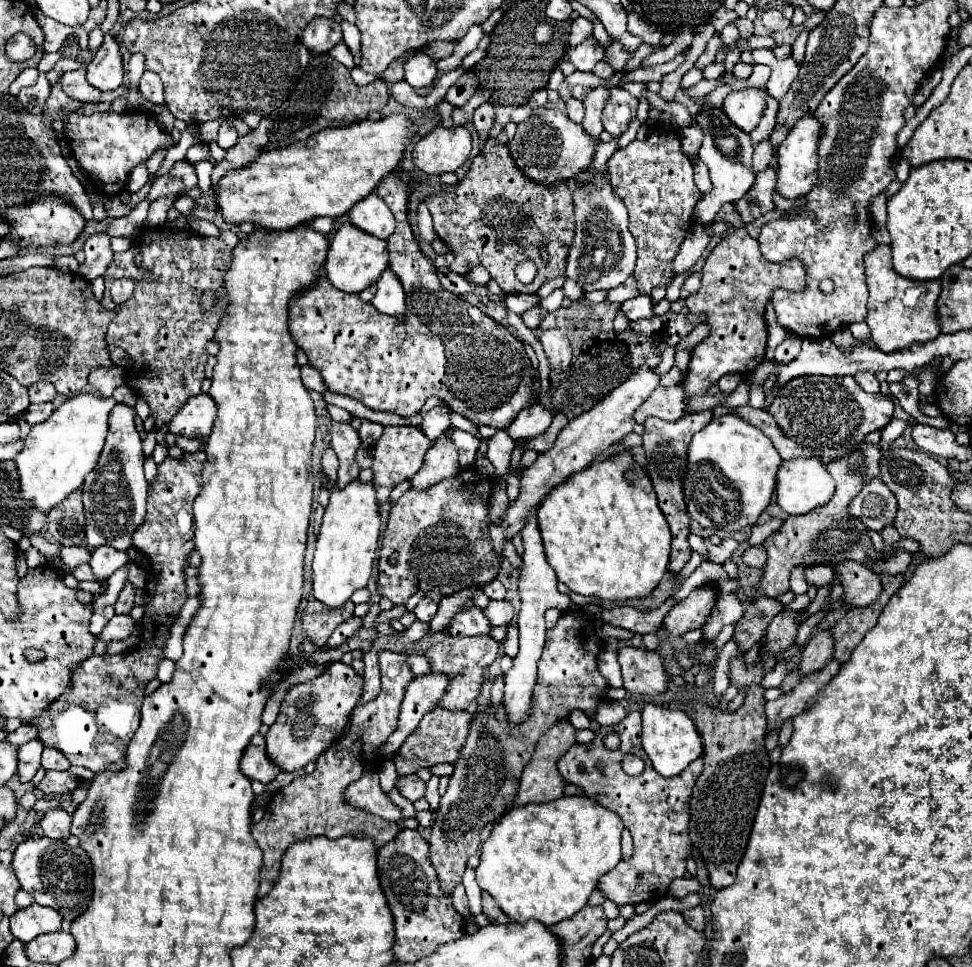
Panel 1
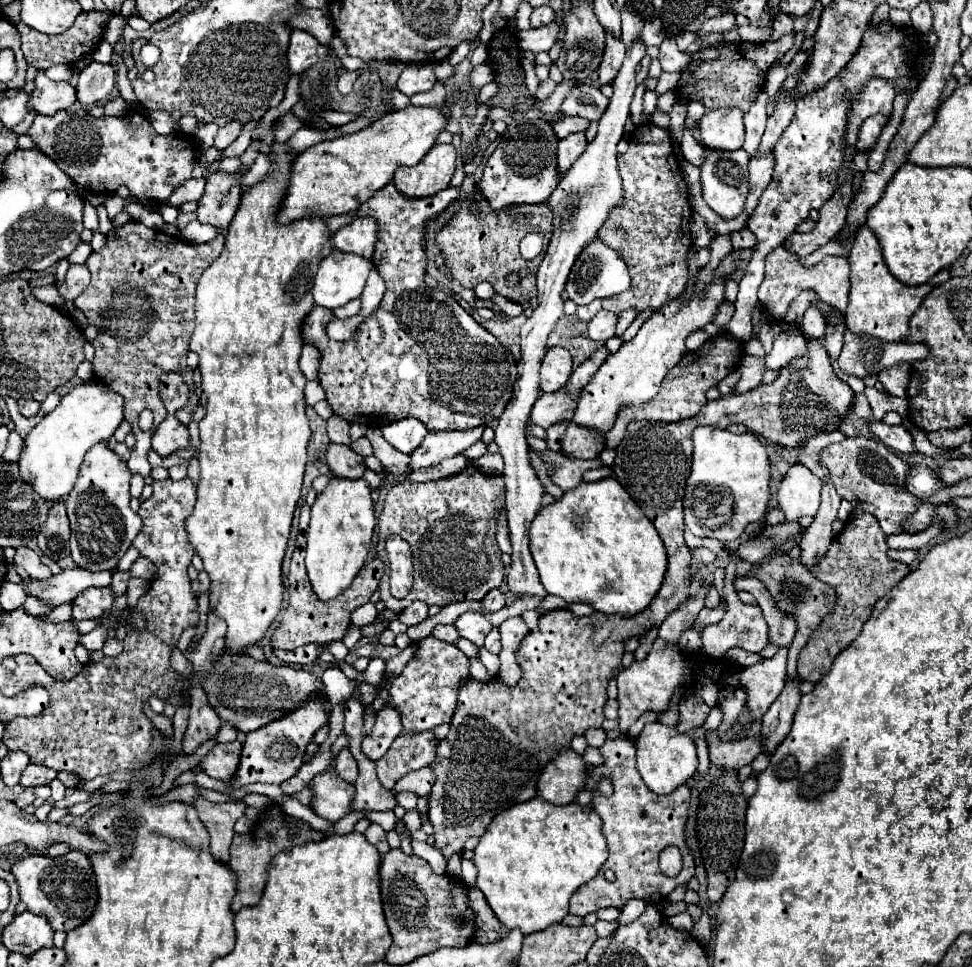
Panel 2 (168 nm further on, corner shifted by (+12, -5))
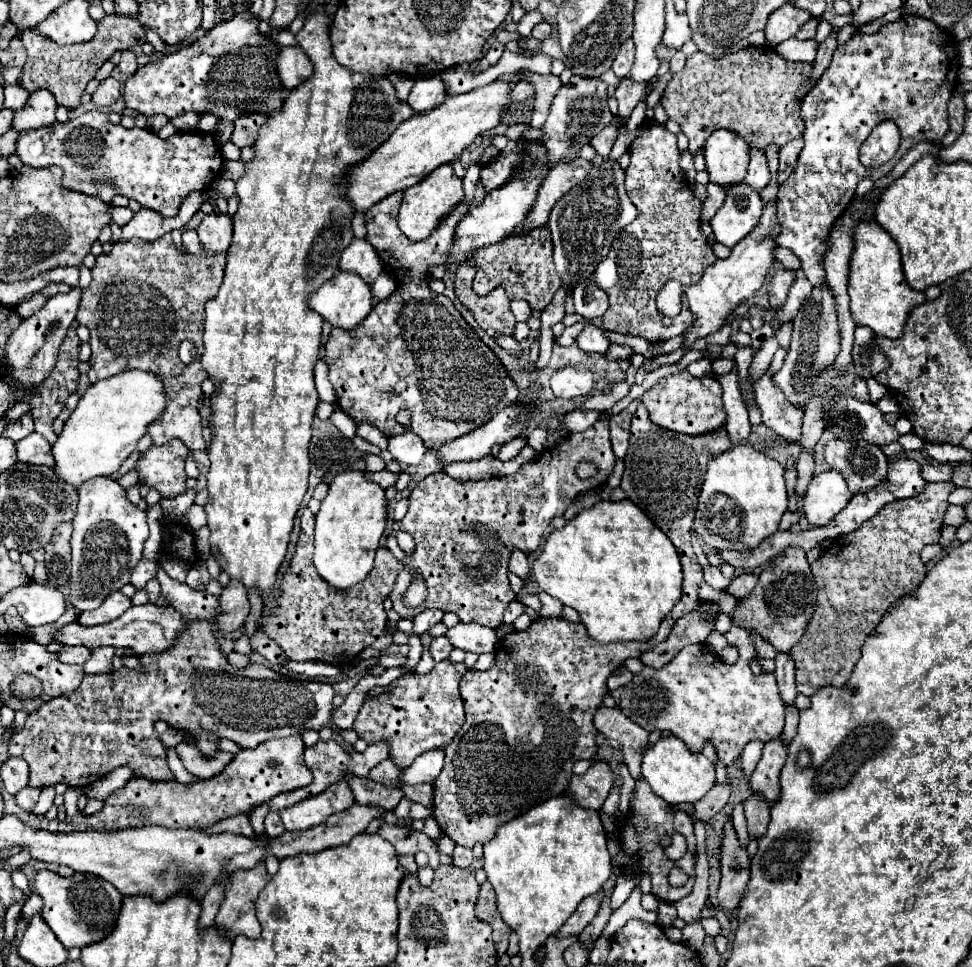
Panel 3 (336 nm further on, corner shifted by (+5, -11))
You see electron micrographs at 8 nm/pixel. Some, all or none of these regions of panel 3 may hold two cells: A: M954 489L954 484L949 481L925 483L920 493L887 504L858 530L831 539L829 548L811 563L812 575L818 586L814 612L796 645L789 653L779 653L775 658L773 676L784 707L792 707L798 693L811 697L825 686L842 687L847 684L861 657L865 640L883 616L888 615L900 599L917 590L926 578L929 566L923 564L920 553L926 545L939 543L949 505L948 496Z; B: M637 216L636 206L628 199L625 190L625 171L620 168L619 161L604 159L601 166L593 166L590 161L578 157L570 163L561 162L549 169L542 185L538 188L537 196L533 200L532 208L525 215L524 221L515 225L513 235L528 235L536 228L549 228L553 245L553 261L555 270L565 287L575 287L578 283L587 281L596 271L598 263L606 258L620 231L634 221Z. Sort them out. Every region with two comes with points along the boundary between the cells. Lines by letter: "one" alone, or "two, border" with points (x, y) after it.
A: two, border (789, 653), (788, 655), (794, 665), (795, 688), (799, 692)
B: two, border (593, 166), (585, 177), (554, 205), (550, 212), (547, 226)

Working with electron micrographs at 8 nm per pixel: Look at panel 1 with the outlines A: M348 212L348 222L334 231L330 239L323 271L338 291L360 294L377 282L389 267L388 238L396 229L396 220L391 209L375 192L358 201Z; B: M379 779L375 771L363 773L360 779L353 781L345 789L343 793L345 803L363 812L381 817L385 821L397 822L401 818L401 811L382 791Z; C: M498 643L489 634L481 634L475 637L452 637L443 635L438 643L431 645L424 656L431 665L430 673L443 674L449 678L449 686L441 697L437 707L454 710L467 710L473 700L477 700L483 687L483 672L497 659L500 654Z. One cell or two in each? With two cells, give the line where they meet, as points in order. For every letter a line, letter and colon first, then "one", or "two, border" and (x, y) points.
A: two, border (348, 223), (352, 223), (365, 232), (387, 240)
B: one
C: one

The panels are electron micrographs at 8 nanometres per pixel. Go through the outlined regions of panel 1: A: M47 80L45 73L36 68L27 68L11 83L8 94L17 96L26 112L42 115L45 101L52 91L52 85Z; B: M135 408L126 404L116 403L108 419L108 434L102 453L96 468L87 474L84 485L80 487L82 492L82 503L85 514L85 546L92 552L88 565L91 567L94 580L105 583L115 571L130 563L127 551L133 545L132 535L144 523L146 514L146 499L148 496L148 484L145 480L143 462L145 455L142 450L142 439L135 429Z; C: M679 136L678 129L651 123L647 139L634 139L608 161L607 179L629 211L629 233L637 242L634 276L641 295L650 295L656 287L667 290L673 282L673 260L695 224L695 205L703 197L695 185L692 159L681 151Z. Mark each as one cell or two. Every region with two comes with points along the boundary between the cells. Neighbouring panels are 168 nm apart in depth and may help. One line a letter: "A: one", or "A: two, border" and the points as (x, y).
A: two, border (40, 72), (37, 75), (36, 81), (32, 85), (22, 88), (17, 95)
B: two, border (91, 551), (98, 546), (108, 545), (119, 551), (126, 552)
C: one

